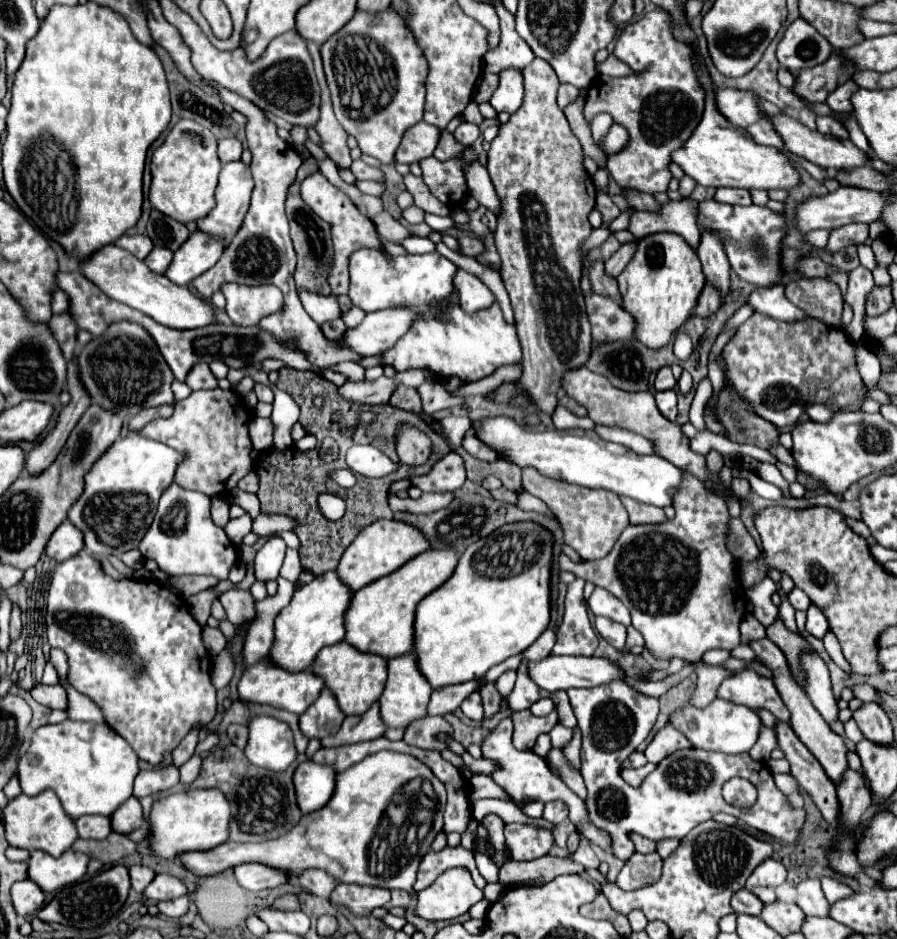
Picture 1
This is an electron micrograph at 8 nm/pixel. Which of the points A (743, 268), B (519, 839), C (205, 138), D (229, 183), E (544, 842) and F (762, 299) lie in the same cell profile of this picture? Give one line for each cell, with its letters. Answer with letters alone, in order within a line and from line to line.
A
B E
C
D
F

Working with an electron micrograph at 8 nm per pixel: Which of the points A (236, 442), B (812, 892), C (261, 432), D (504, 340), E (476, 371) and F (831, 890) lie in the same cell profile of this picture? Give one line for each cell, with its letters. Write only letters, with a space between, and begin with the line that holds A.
A
B
C
D E
F

